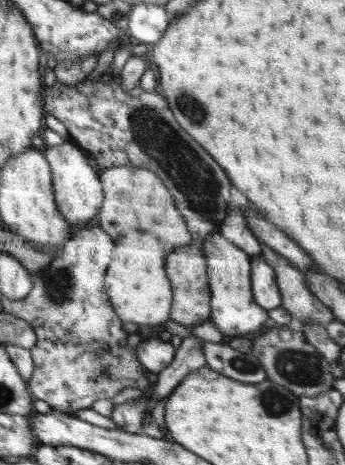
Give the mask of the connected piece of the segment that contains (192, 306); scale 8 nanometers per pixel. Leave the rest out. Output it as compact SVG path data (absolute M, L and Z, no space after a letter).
M195 243L181 246L169 254L169 279L173 279L173 321L194 327L211 318L211 285L208 284L208 265L203 251Z

